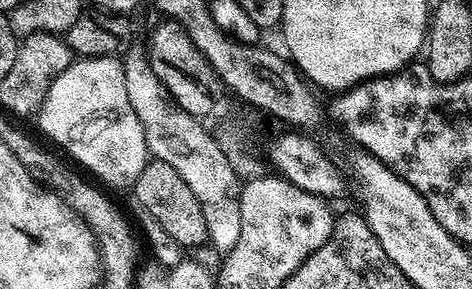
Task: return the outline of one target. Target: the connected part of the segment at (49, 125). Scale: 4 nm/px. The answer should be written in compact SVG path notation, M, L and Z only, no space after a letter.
M116 56L74 59L50 83L46 99L39 110L39 117L41 117L41 129L54 141L52 144L62 145L78 161L76 164L82 170L90 169L98 177L93 176L102 186L110 185L113 189L128 190L139 179L139 171L143 171L145 162L150 160L143 126L139 123L139 117L135 115L130 100L127 99L124 67Z

